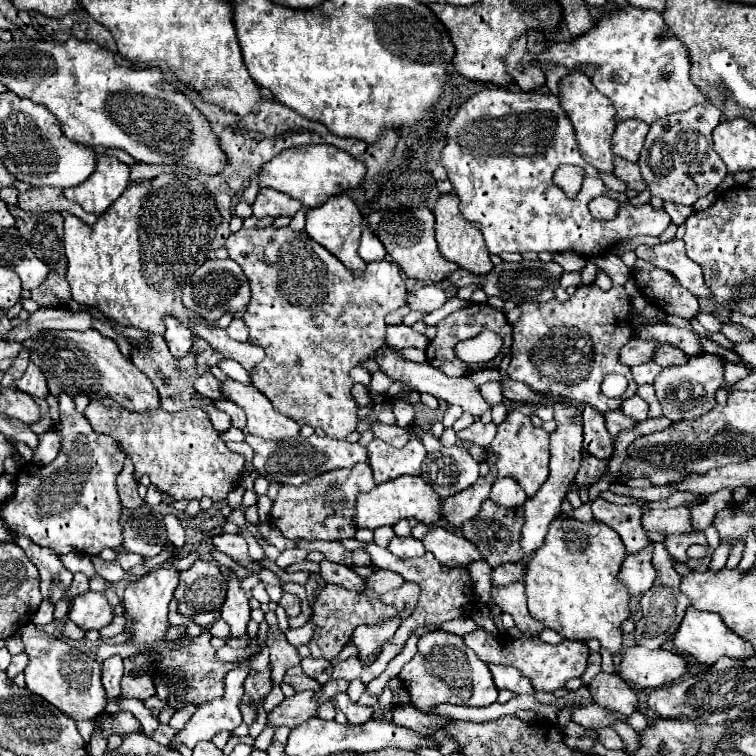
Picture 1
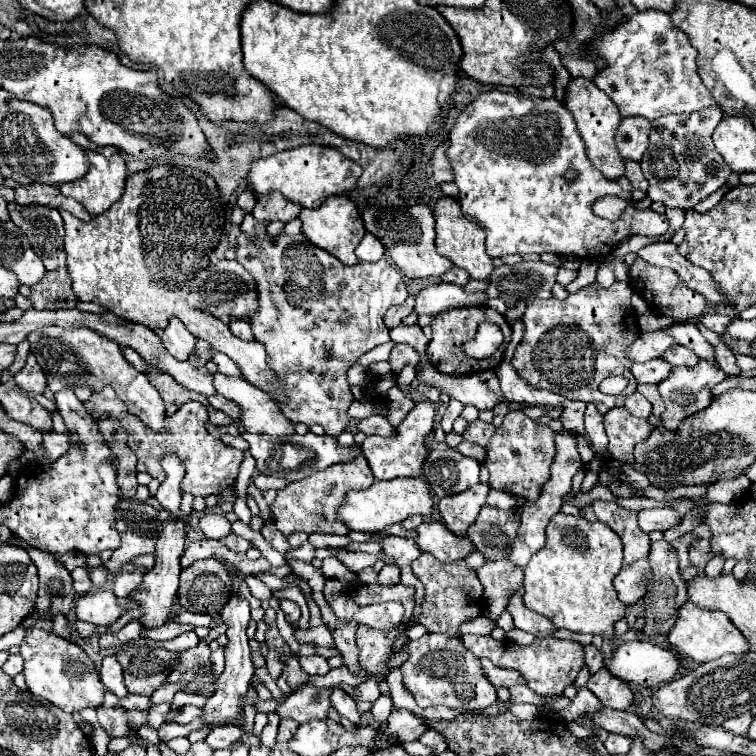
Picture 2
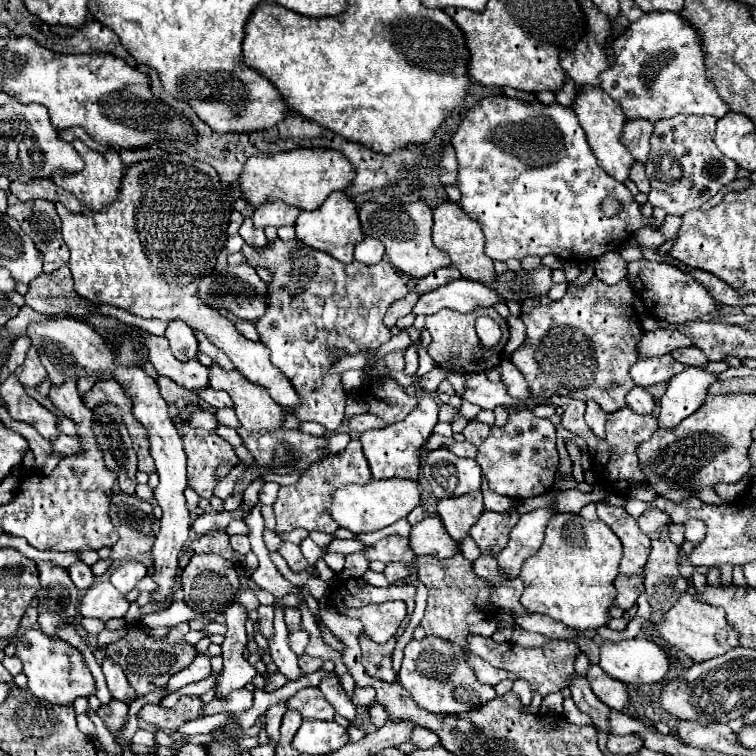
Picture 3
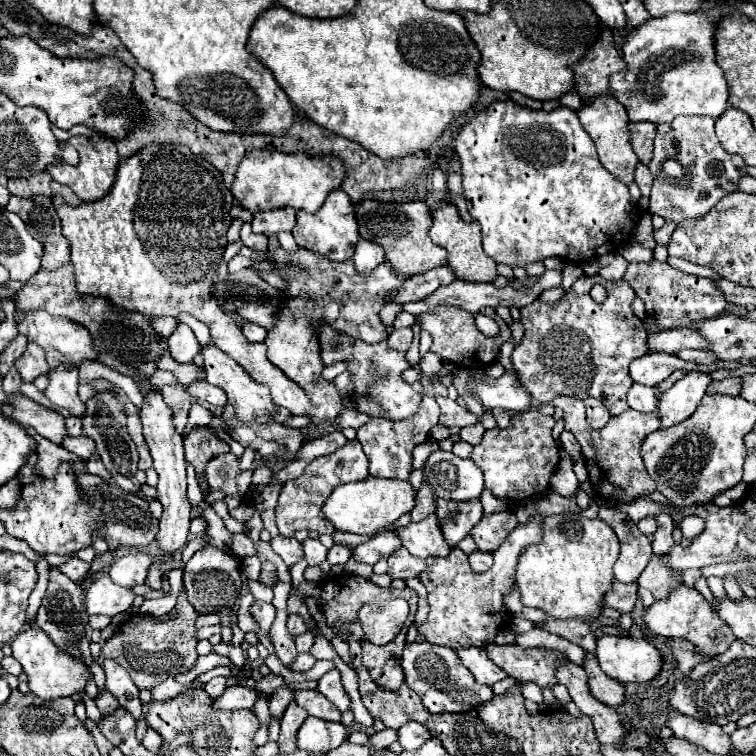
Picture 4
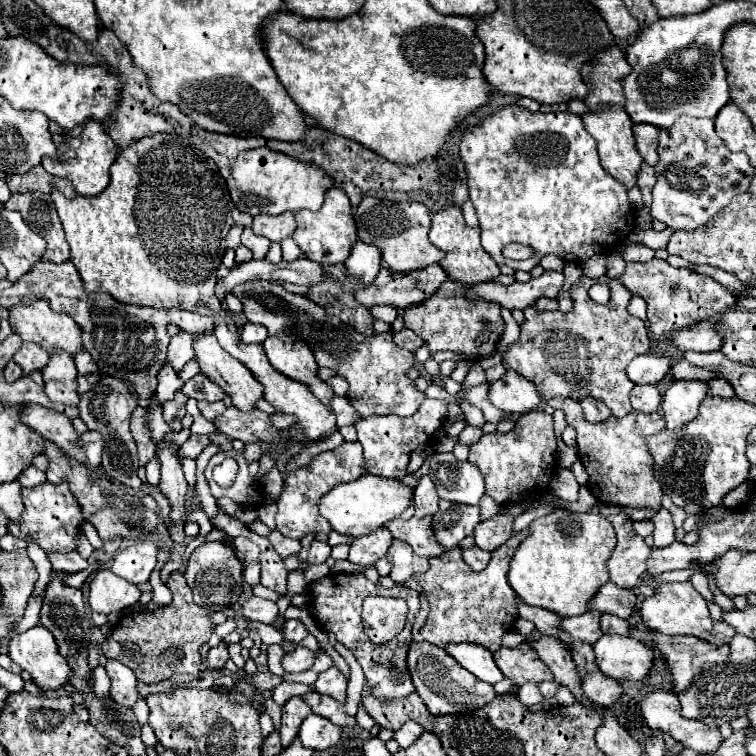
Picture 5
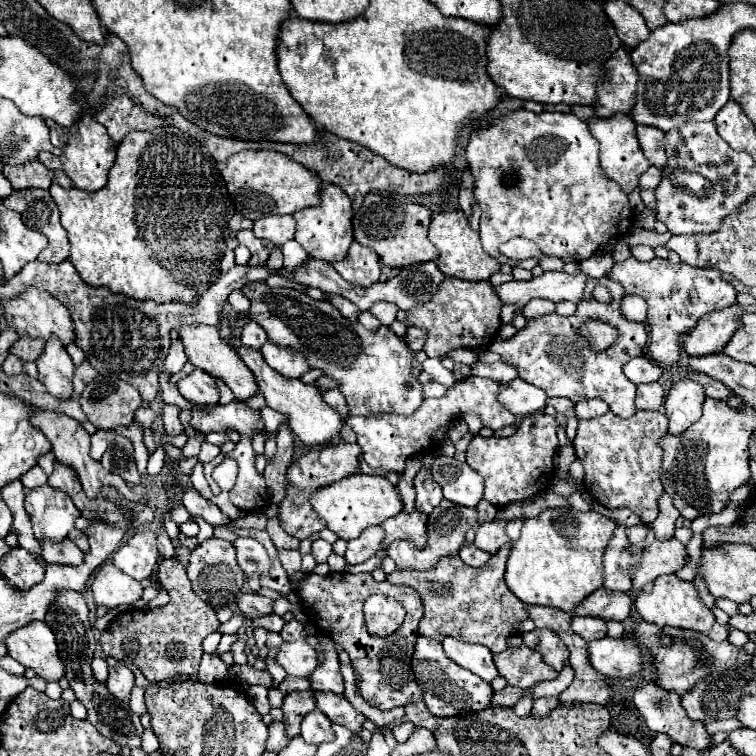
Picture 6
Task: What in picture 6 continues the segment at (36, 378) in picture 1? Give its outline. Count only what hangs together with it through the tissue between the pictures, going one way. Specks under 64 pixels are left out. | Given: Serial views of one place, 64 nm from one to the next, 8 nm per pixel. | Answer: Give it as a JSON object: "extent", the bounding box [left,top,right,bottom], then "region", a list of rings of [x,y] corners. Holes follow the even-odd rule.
{"extent":[12,338,44,362],"region":[[[20,338],[14,346],[12,346],[12,354],[14,356],[18,356],[22,362],[34,362],[34,360],[38,360],[38,356],[40,356],[40,352],[44,350],[44,340],[40,340],[40,338]]]}

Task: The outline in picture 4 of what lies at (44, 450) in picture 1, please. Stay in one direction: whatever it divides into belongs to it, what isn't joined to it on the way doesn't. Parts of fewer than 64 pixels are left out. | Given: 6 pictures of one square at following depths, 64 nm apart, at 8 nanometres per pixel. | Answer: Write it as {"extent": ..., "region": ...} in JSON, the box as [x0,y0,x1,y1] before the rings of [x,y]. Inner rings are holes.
{"extent":[62,434,96,460],"region":[[[84,434],[78,436],[78,438],[70,438],[70,436],[66,436],[66,440],[62,442],[62,446],[64,446],[66,450],[74,452],[76,456],[80,456],[82,460],[90,458],[92,454],[96,454],[96,444],[94,444],[94,440],[88,438],[88,436],[84,436]]]}

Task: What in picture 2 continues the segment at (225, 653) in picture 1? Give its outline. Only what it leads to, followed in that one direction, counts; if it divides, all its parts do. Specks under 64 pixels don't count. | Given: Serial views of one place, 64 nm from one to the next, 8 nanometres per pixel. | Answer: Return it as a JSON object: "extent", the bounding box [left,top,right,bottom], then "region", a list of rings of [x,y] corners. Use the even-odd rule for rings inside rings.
{"extent":[210,646,225,680],"region":[[[222,646],[211,653],[210,660],[212,662],[212,667],[214,668],[214,677],[216,680],[224,670],[224,657],[225,650]]]}

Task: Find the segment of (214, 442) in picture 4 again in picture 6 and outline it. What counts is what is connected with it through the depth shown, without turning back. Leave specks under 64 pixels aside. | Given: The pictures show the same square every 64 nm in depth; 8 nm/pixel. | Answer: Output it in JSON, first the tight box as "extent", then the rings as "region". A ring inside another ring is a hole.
{"extent":[181,433,205,458],"region":[[[198,433],[194,438],[188,438],[187,443],[181,448],[184,456],[187,458],[198,456],[200,452],[200,446],[202,442],[205,441],[205,435],[203,433]]]}

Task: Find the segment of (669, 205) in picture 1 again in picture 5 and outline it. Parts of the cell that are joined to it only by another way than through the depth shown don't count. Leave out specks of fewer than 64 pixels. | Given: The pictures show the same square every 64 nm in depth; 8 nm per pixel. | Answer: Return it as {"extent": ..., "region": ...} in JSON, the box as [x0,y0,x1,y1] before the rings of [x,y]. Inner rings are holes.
{"extent":[632,228,674,250],"region":[[[666,228],[662,232],[656,232],[656,230],[636,230],[636,232],[632,232],[632,240],[640,242],[640,244],[646,244],[652,250],[658,250],[658,248],[666,248],[672,232],[674,232],[672,228]]]}

